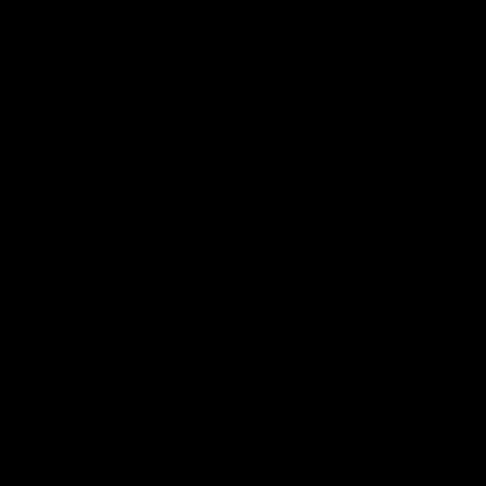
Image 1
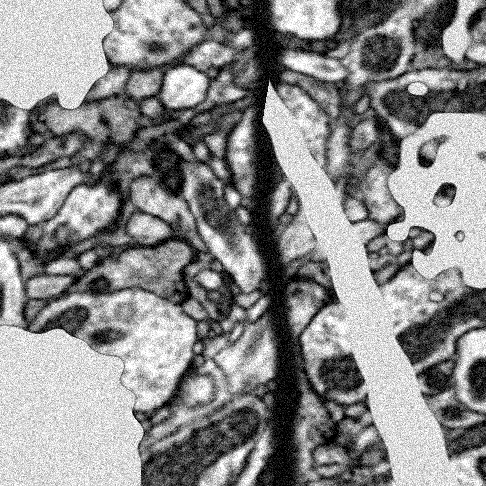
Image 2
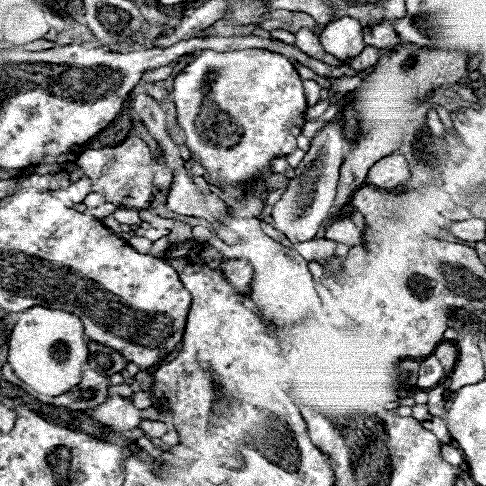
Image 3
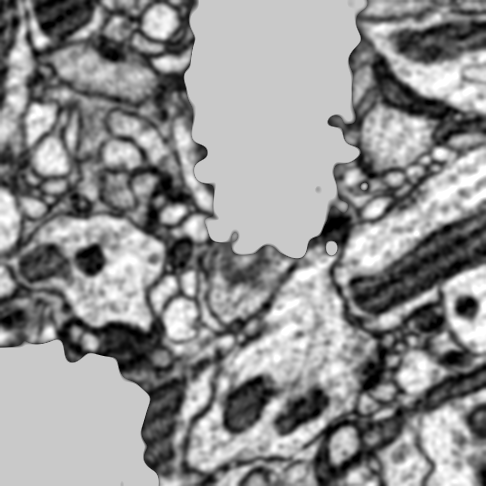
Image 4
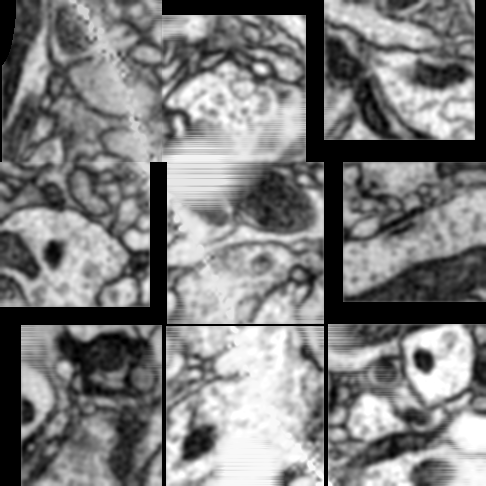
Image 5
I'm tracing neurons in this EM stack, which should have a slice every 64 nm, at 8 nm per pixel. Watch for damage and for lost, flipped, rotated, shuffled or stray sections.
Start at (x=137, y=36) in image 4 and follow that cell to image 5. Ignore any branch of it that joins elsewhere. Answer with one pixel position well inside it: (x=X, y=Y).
(x=148, y=54)

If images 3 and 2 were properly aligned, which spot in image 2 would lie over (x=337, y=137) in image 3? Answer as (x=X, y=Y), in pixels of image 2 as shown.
(x=191, y=191)

